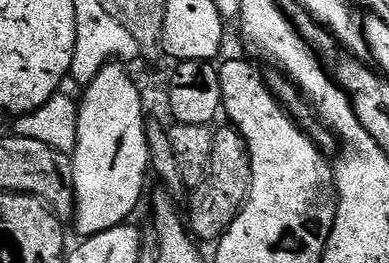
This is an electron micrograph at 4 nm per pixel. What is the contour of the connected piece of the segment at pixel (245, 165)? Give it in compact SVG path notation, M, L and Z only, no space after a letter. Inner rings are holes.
M233 125L225 126L214 131L212 169L208 169L208 177L204 181L204 185L193 188L192 194L189 196L191 199L188 230L195 240L201 241L203 244L210 242L213 244L221 239L222 234L232 225L232 221L236 221L236 217L246 204L246 199L250 196L252 161L248 153L248 145Z

